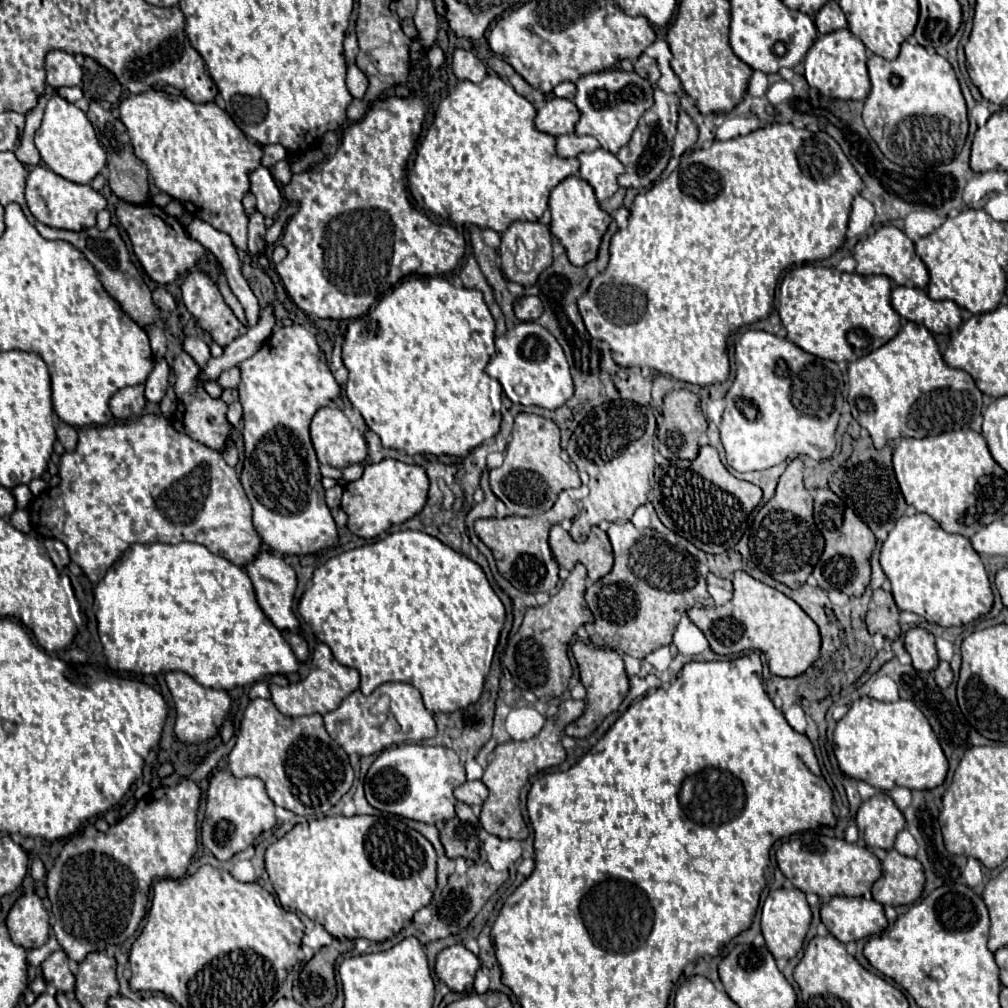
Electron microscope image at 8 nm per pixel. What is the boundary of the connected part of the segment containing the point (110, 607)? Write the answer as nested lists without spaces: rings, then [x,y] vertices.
[[[195,542],[133,544],[95,588],[93,612],[99,622],[103,654],[113,670],[139,674],[185,672],[205,688],[233,690],[273,674],[297,672],[299,660],[283,634],[257,604],[249,574]]]

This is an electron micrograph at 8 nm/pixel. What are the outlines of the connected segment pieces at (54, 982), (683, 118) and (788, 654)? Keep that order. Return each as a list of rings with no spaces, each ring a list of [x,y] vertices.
[[[63,950],[53,952],[43,964],[41,964],[43,978],[49,986],[53,986],[59,992],[71,992],[75,988],[75,976],[69,968],[69,958]]]
[[[679,110],[679,124],[677,124],[677,136],[673,144],[673,156],[679,158],[695,142],[697,142],[697,124],[687,116],[687,112]]]
[[[743,570],[735,572],[733,588],[733,598],[727,604],[719,608],[691,608],[687,612],[691,622],[697,624],[709,640],[711,650],[721,656],[737,654],[741,650],[761,650],[767,656],[771,674],[785,678],[803,674],[819,658],[821,636],[817,624],[797,602],[751,578]]]

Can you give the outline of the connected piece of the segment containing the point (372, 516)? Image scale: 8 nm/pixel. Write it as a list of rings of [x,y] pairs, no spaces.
[[[381,460],[379,464],[367,464],[359,480],[349,482],[343,490],[341,508],[347,512],[347,528],[361,538],[375,538],[387,532],[391,526],[401,524],[419,514],[427,502],[429,480],[421,466],[405,464],[399,460]]]

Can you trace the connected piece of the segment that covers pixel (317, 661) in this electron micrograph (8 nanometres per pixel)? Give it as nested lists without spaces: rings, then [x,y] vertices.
[[[317,644],[309,660],[309,676],[305,680],[297,684],[287,684],[287,686],[273,684],[269,690],[271,690],[271,700],[279,712],[283,712],[285,716],[307,716],[315,712],[327,714],[335,710],[357,688],[359,688],[359,672],[355,668],[339,664],[333,658],[329,646]]]

